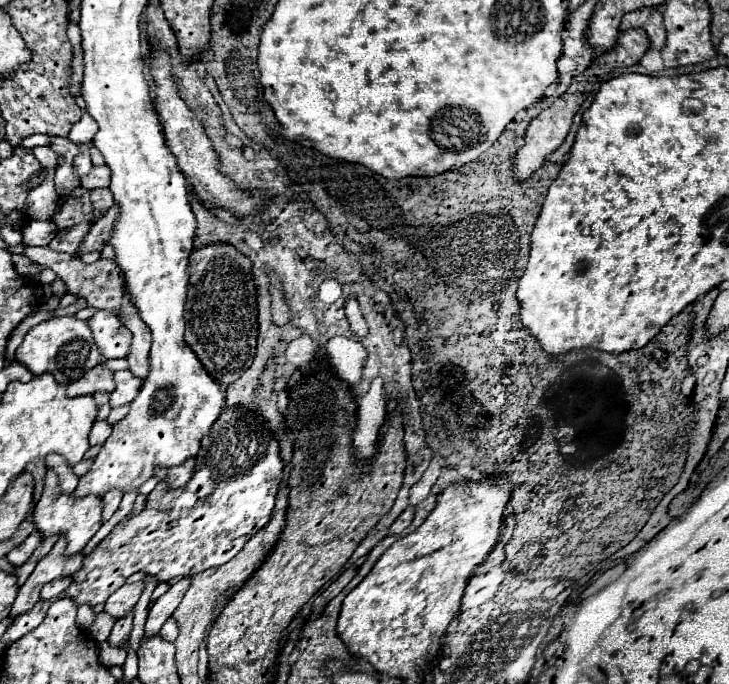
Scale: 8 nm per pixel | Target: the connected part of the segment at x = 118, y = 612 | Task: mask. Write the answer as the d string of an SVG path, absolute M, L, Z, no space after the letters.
M138 581L138 583L126 583L122 585L116 593L110 595L110 599L106 601L106 613L120 619L120 617L126 617L134 605L138 603L140 595L144 591L144 581Z

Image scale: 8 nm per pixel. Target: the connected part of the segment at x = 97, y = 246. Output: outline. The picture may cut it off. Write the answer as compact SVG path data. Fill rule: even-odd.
M110 209L102 219L98 219L90 231L86 233L86 237L82 239L82 247L84 249L92 249L102 253L104 257L114 257L114 251L110 247L110 239L112 239L112 231L114 231L114 223L118 219L118 211Z

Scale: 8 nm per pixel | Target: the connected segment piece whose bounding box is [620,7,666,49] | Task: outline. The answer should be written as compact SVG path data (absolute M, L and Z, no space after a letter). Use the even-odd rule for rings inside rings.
M640 7L636 11L626 13L622 17L620 31L628 31L634 27L642 27L648 33L654 49L660 49L664 45L666 31L664 31L664 15L660 7Z

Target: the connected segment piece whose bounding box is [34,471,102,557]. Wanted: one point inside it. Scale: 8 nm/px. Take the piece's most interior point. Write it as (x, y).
(58, 514)

